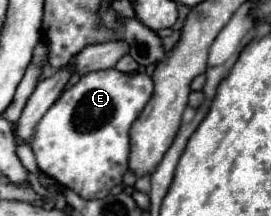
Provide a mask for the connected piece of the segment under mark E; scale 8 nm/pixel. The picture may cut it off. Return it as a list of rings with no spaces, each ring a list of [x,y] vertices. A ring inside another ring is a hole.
[[[116,68],[84,74],[76,86],[70,86],[66,92],[62,92],[62,96],[48,108],[48,112],[34,128],[34,138],[30,146],[36,154],[38,168],[52,176],[64,188],[70,188],[76,194],[80,194],[84,200],[104,198],[114,186],[122,184],[122,176],[128,170],[130,154],[128,133],[150,96],[152,78],[148,74],[124,74]]]

